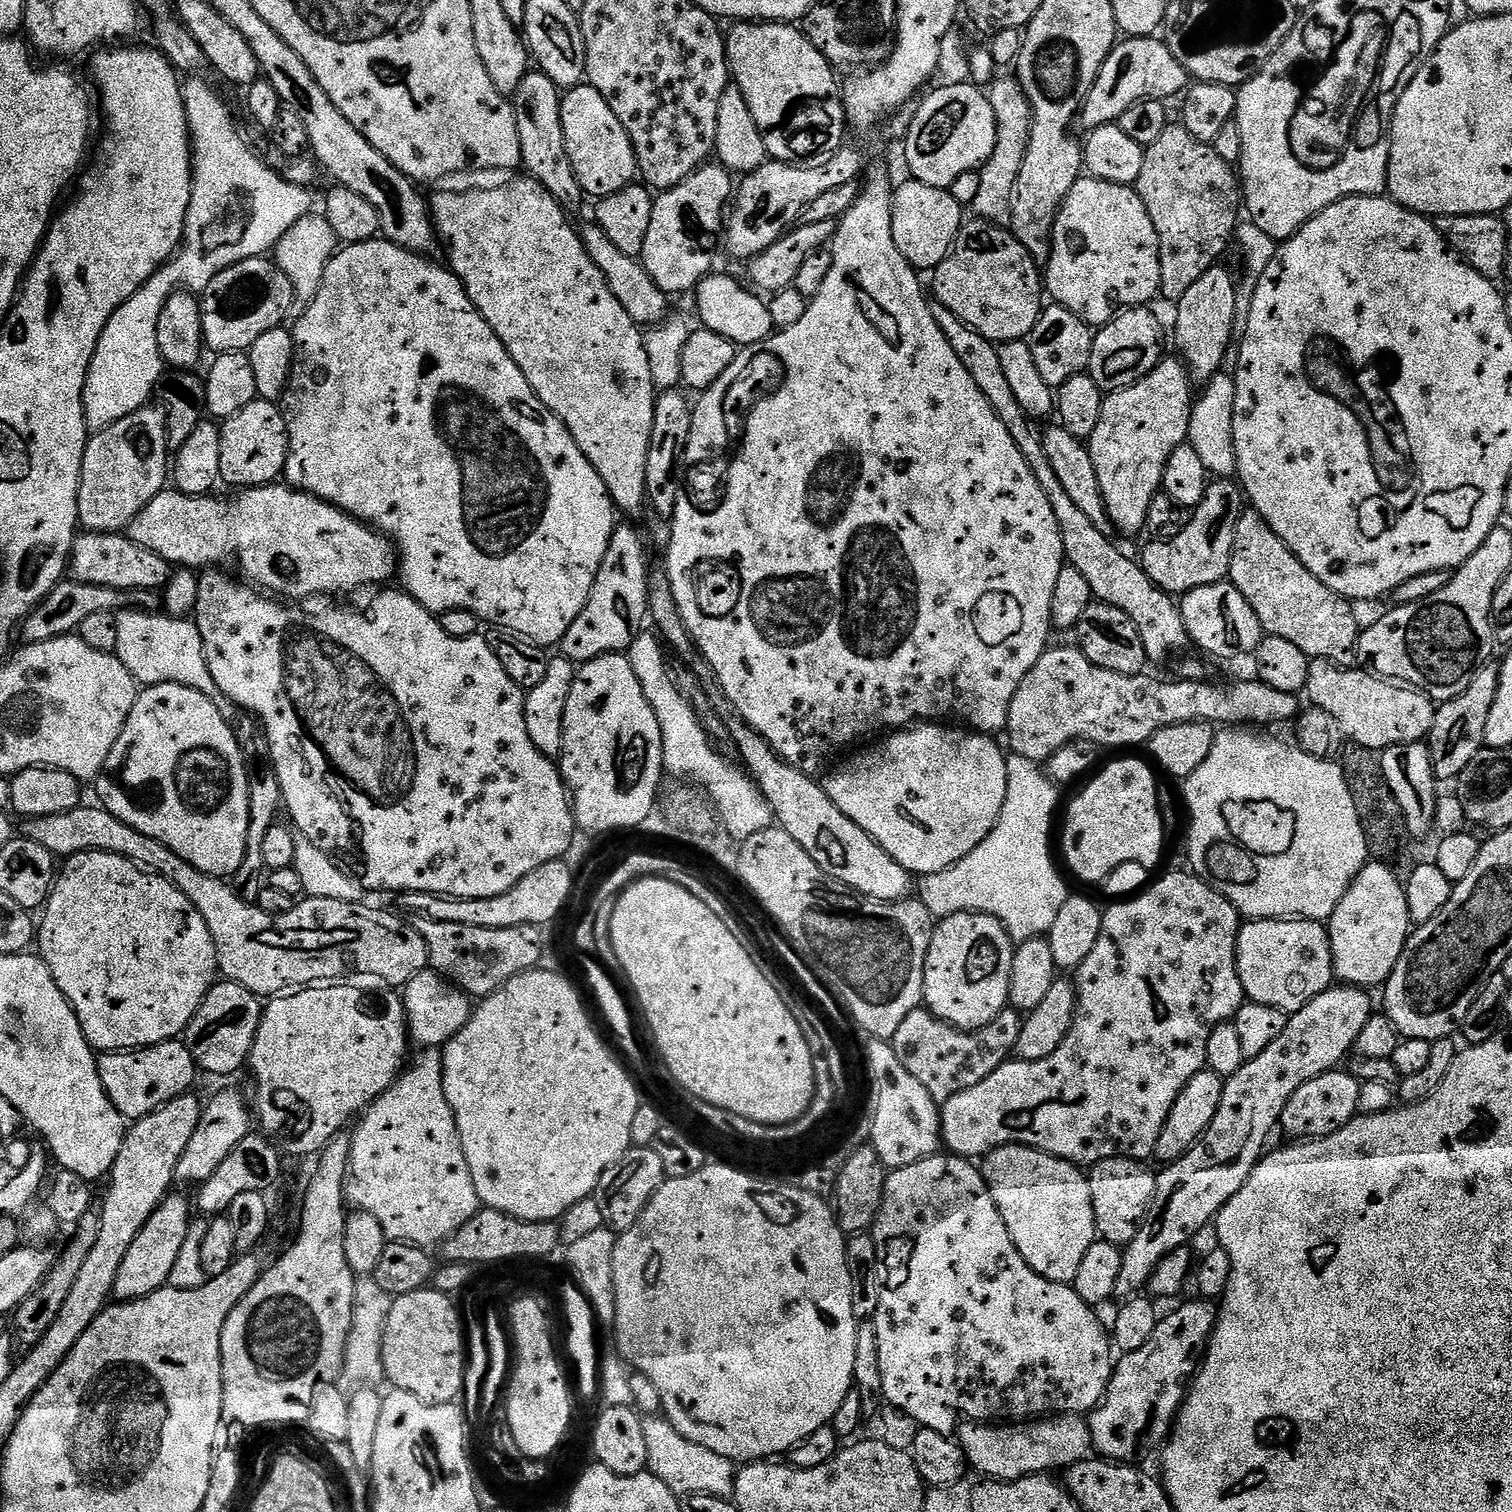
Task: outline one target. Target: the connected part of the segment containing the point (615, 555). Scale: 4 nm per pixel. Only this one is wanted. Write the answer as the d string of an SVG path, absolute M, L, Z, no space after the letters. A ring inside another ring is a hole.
M621 523L612 534L606 558L602 558L602 566L598 570L598 578L594 578L594 590L590 590L590 598L586 606L582 606L582 614L574 618L574 626L566 630L559 642L562 655L579 666L599 656L627 653L628 647L635 642L649 619L649 575L648 552L644 549L643 538L630 525Z

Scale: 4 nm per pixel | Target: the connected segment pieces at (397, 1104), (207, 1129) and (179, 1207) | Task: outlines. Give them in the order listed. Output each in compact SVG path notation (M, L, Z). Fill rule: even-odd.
M425 1048L419 1054L421 1056L417 1058L416 1065L401 1072L399 1080L390 1090L386 1090L386 1094L375 1100L355 1125L356 1133L350 1136L352 1149L348 1163L346 1200L353 1209L374 1214L374 1218L378 1218L385 1241L414 1244L428 1250L431 1244L443 1245L459 1228L466 1226L481 1211L482 1205L478 1190L474 1190L474 1178L462 1150L462 1138L458 1134L454 1110L450 1110L450 1102L446 1102L442 1082L443 1051Z
M228 1088L225 1092L218 1093L209 1104L207 1101L200 1114L198 1130L194 1130L194 1138L190 1138L190 1146L186 1146L182 1158L178 1158L175 1183L193 1186L205 1184L214 1170L218 1170L218 1166L222 1166L222 1162L233 1152L234 1146L238 1146L238 1142L242 1142L242 1138L253 1131L252 1124L254 1128L254 1116L250 1111L249 1101L248 1104L244 1101L242 1093Z
M175 1194L165 1196L158 1210L154 1210L150 1222L146 1222L146 1226L138 1230L138 1238L130 1242L130 1250L126 1250L126 1258L122 1258L122 1266L118 1268L118 1278L112 1291L117 1301L140 1300L167 1285L170 1270L174 1270L174 1262L178 1262L178 1254L190 1231L188 1204L190 1208L189 1197L187 1200L186 1197Z

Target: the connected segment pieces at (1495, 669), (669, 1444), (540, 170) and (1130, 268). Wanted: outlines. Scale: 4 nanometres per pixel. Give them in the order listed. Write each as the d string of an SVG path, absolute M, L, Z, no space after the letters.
M1489 662L1479 668L1473 676L1470 686L1462 694L1452 700L1443 701L1436 709L1436 721L1426 737L1429 758L1437 781L1455 781L1456 777L1470 766L1470 758L1478 754L1484 747L1484 731L1486 717L1490 714L1490 706L1494 706L1494 694L1498 694L1498 678L1500 665Z
M648 1418L644 1420L646 1434L646 1454L648 1455L647 1471L657 1476L678 1498L706 1494L729 1499L736 1491L737 1465L730 1458L722 1458L722 1454L714 1454L714 1450L706 1450L706 1446L698 1446L690 1442L667 1418Z
M529 70L522 78L514 94L518 142L522 168L536 180L569 213L575 214L586 201L586 194L570 166L570 154L566 154L566 138L562 134L561 89L556 87L546 73Z
M1090 175L1076 180L1052 224L1047 295L1085 324L1103 326L1125 308L1151 305L1151 300L1160 296L1161 278L1158 230L1154 230L1135 187L1096 180Z

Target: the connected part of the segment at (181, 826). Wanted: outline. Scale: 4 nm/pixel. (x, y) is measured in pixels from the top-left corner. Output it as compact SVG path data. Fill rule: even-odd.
M181 684L145 687L137 695L134 710L130 710L126 718L126 726L122 726L116 749L108 759L108 768L116 768L116 777L111 780L104 774L98 780L99 803L107 812L126 822L126 826L134 826L138 834L162 842L162 846L174 850L178 858L190 862L190 866L202 870L202 874L235 877L246 858L247 831L250 829L248 765L235 727L206 694ZM123 748L128 748L125 756Z

